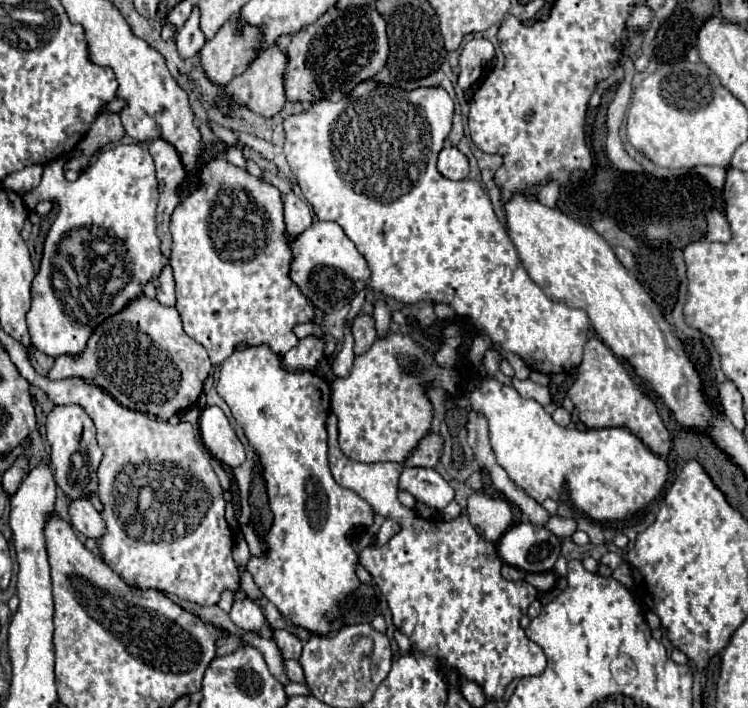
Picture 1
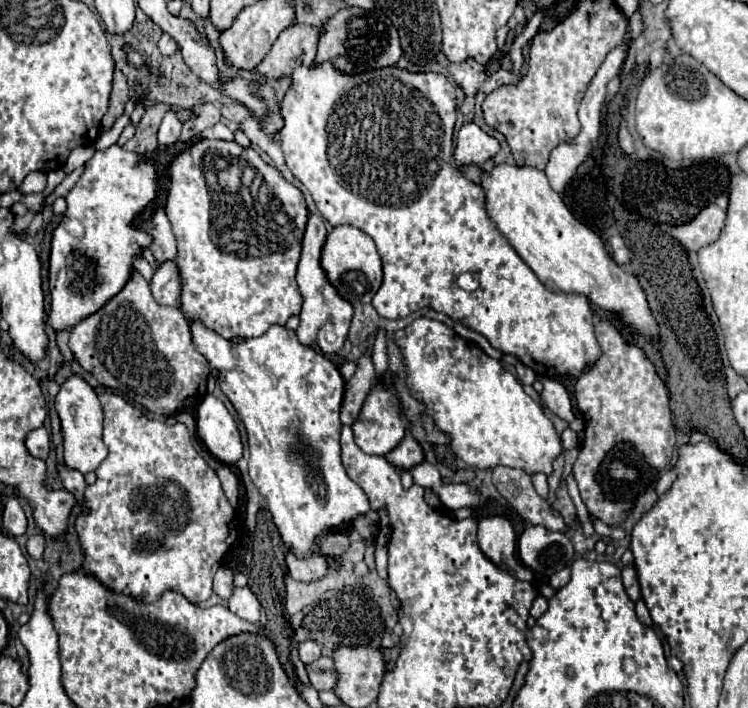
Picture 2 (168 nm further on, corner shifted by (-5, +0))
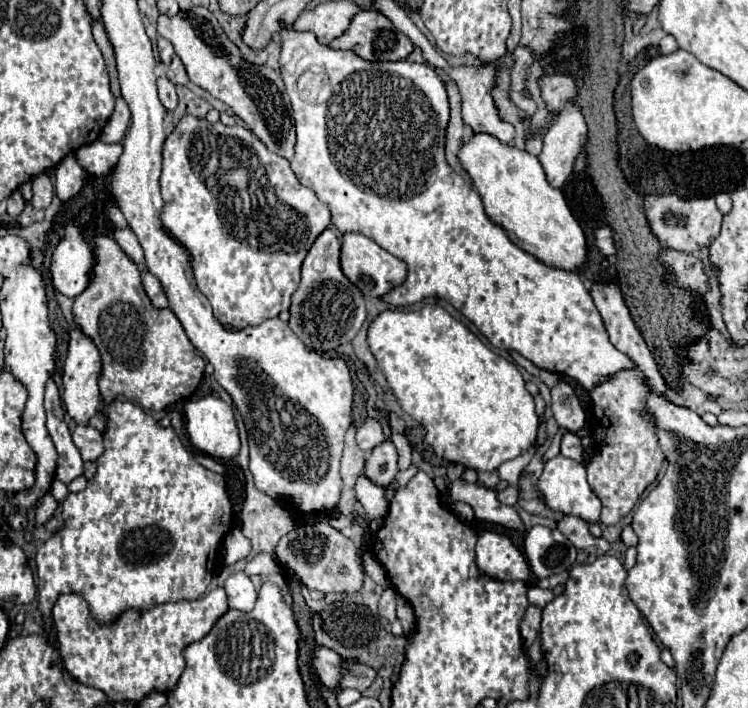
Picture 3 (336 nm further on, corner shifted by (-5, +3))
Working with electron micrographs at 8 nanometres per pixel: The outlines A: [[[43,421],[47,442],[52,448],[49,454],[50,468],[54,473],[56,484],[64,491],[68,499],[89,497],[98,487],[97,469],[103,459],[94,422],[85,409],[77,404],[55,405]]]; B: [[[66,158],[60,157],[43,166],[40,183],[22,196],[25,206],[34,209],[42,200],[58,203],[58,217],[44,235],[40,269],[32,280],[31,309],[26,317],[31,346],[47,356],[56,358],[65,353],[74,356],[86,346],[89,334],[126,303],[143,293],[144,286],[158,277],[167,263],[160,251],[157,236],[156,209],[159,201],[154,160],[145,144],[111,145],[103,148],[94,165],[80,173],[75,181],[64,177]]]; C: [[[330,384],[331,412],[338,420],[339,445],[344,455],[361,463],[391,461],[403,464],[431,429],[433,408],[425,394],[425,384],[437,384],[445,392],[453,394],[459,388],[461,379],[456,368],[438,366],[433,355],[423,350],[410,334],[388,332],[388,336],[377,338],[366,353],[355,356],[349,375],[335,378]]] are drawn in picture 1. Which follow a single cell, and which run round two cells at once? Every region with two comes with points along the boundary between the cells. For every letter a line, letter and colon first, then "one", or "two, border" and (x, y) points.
A: one
B: one
C: one

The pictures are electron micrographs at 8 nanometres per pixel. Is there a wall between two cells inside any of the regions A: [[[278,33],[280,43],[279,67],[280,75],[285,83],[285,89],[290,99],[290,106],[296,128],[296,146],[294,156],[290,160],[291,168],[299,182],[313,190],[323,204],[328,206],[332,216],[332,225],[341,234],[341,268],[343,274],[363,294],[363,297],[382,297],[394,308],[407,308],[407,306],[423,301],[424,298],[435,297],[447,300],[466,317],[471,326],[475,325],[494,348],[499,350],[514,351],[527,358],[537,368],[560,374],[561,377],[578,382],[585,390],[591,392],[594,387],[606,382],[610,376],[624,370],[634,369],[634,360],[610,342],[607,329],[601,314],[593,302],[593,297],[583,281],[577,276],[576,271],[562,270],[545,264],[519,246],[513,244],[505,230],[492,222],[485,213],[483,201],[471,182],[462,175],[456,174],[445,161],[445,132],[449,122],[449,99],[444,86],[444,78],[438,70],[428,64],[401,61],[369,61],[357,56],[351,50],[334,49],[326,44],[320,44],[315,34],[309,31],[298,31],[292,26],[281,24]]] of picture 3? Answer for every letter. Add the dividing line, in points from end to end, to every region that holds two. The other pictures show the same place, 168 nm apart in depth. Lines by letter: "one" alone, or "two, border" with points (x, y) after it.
A: two, border (343, 234), (362, 233), (405, 264), (405, 279), (382, 297)

